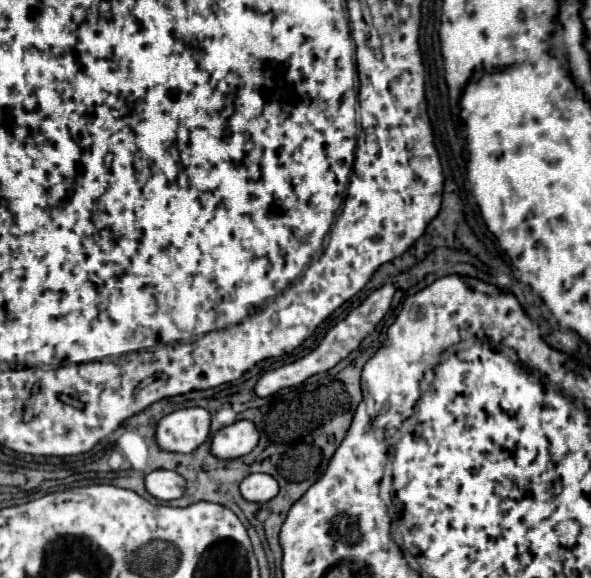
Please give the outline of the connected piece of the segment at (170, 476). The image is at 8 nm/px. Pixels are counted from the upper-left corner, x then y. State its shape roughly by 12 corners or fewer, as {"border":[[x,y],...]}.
{"border":[[174,471],[146,475],[146,489],[160,501],[180,499],[186,481]]}

